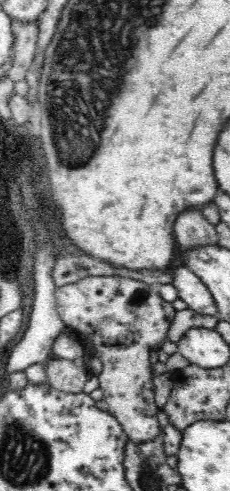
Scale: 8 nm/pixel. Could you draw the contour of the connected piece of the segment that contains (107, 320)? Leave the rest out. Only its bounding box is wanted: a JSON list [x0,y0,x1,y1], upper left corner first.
[55,276,177,442]

